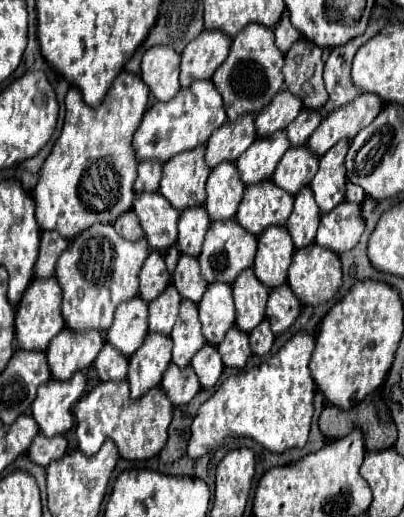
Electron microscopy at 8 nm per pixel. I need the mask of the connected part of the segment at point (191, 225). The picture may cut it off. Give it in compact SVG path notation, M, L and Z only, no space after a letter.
M189 207L187 211L183 211L179 217L179 237L177 237L179 251L183 255L197 257L209 225L211 219L205 207Z

